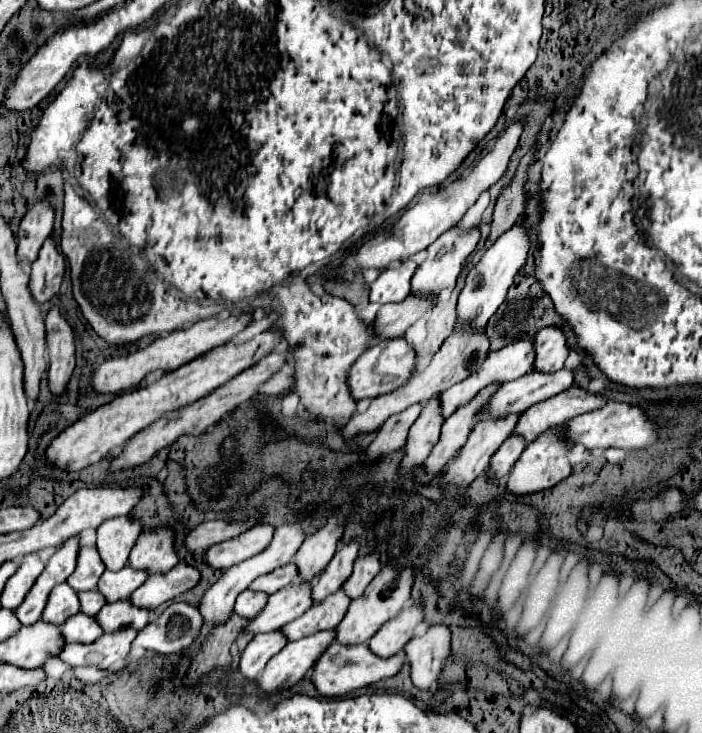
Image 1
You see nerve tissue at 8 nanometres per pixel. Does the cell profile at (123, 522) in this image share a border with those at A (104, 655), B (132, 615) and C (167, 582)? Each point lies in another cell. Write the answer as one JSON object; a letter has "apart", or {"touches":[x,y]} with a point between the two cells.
{"A":"apart","B":"apart","C":"apart"}

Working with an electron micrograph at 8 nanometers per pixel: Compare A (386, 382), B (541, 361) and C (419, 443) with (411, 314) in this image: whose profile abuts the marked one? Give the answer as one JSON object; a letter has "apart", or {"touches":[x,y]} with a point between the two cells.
{"A":{"touches":[390,338]},"B":"apart","C":"apart"}

